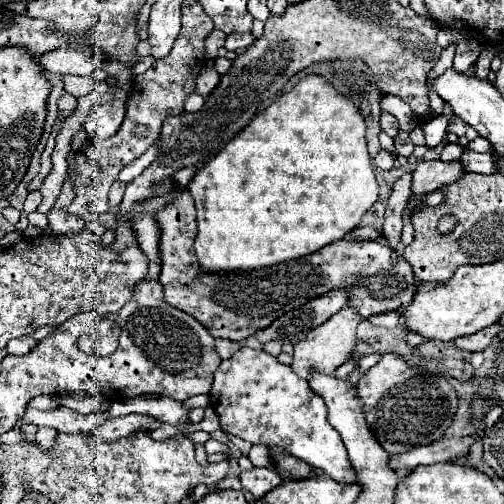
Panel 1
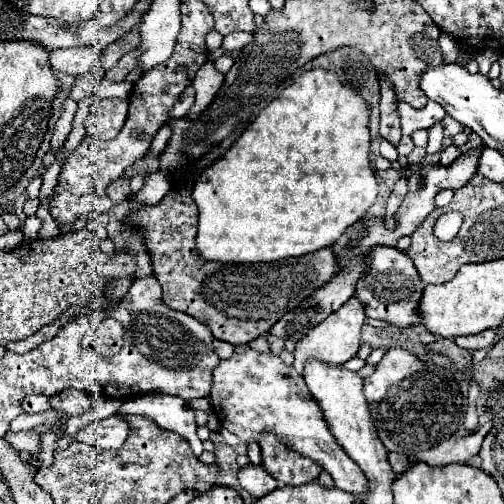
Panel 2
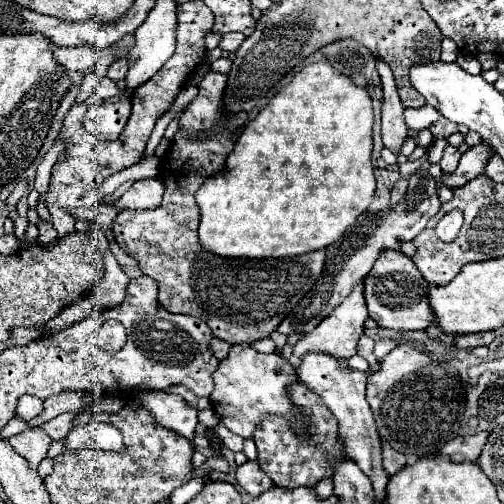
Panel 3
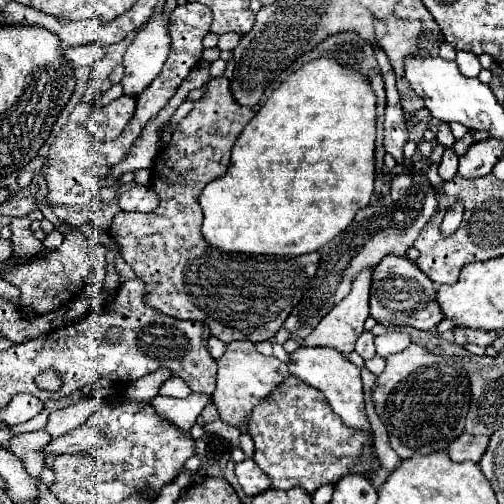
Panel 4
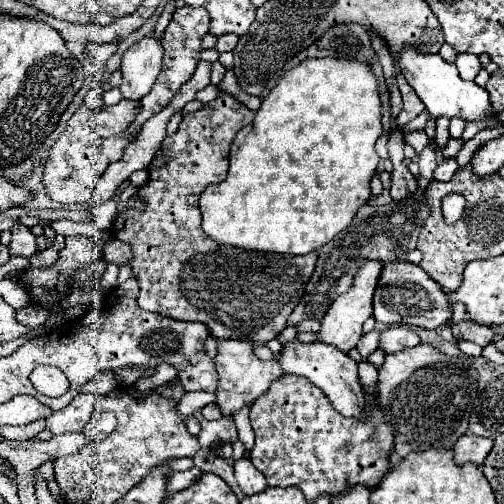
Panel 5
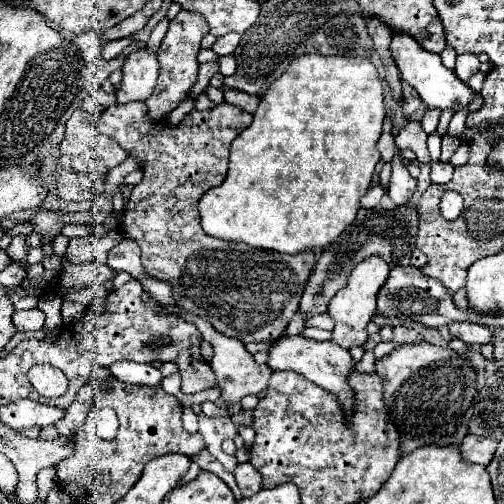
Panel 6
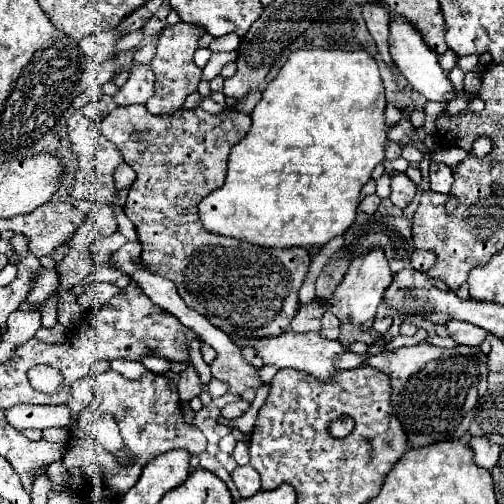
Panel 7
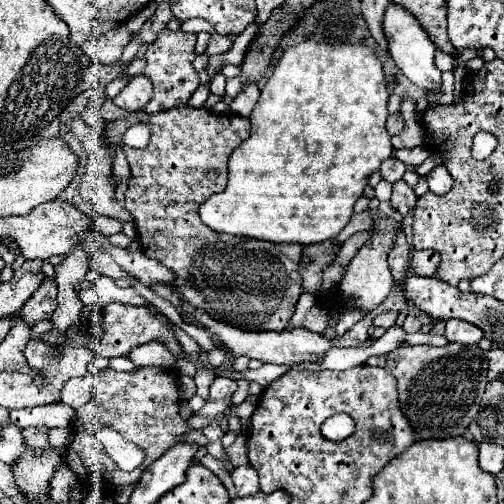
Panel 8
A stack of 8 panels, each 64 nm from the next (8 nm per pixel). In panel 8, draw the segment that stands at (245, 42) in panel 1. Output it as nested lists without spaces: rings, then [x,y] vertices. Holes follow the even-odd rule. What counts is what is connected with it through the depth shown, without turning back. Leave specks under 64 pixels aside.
[[[214,30],[210,33],[210,44],[206,48],[206,54],[208,56],[214,56],[214,54],[222,54],[222,52],[228,52],[232,48],[232,36],[220,36],[216,34]]]

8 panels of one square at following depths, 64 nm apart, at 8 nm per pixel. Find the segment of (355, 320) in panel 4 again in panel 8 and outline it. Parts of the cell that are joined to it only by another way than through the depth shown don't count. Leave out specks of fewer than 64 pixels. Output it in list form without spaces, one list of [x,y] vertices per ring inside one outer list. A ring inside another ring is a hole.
[[[372,210],[370,216],[372,216],[376,232],[370,236],[370,240],[350,260],[348,270],[344,274],[344,280],[340,282],[340,292],[344,296],[356,296],[356,308],[362,308],[366,314],[370,314],[388,296],[388,292],[394,286],[394,278],[390,274],[386,258],[388,258],[388,252],[392,250],[392,244],[396,242],[396,232],[400,230],[400,222],[396,222],[394,218],[382,216],[378,210]]]

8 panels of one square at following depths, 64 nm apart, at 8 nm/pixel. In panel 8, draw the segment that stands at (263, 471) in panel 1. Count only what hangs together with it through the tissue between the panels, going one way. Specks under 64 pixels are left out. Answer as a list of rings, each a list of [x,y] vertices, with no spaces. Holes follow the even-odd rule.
[[[238,466],[232,470],[232,482],[236,486],[238,496],[250,496],[256,494],[258,488],[258,474],[252,466]]]

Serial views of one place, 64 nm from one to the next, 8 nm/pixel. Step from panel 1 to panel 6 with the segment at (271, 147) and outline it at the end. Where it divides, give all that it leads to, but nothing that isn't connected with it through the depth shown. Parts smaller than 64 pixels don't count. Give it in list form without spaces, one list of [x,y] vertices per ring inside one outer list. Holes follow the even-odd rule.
[[[318,52],[312,54],[302,54],[296,56],[292,60],[292,64],[286,68],[286,72],[270,84],[270,88],[266,90],[266,94],[260,98],[260,104],[254,112],[254,122],[232,142],[230,148],[230,166],[228,166],[228,174],[226,180],[208,190],[202,198],[200,198],[200,220],[202,220],[202,228],[206,234],[214,236],[214,238],[222,238],[222,240],[234,240],[234,242],[244,242],[256,248],[264,248],[264,250],[274,250],[274,252],[286,252],[286,254],[298,254],[304,250],[318,250],[324,244],[334,242],[346,226],[352,224],[352,220],[356,218],[356,212],[360,210],[360,198],[366,194],[374,168],[380,160],[380,152],[376,148],[380,136],[382,136],[382,120],[386,116],[386,108],[384,108],[384,96],[382,96],[382,80],[378,76],[376,66],[364,58],[364,56],[324,56]]]

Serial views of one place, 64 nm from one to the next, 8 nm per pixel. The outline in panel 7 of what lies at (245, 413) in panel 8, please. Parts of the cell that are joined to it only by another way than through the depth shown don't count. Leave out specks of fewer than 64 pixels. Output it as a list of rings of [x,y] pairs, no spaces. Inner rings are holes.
[[[240,399],[237,402],[232,402],[226,405],[222,410],[221,410],[221,416],[223,416],[225,419],[234,419],[239,416],[241,416],[243,413],[245,413],[251,404],[248,402]]]

